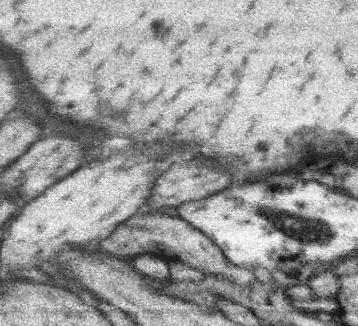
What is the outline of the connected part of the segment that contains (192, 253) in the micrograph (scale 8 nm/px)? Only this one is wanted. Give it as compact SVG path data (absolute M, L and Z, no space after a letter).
M142 209L120 227L117 227L111 236L101 241L101 250L119 256L136 256L141 253L155 252L155 248L163 248L164 254L167 255L160 257L169 260L173 266L182 260L189 266L205 272L206 275L212 272L212 274L218 274L222 278L243 286L256 282L253 271L231 262L213 240L181 217L169 216L158 211L148 212Z

